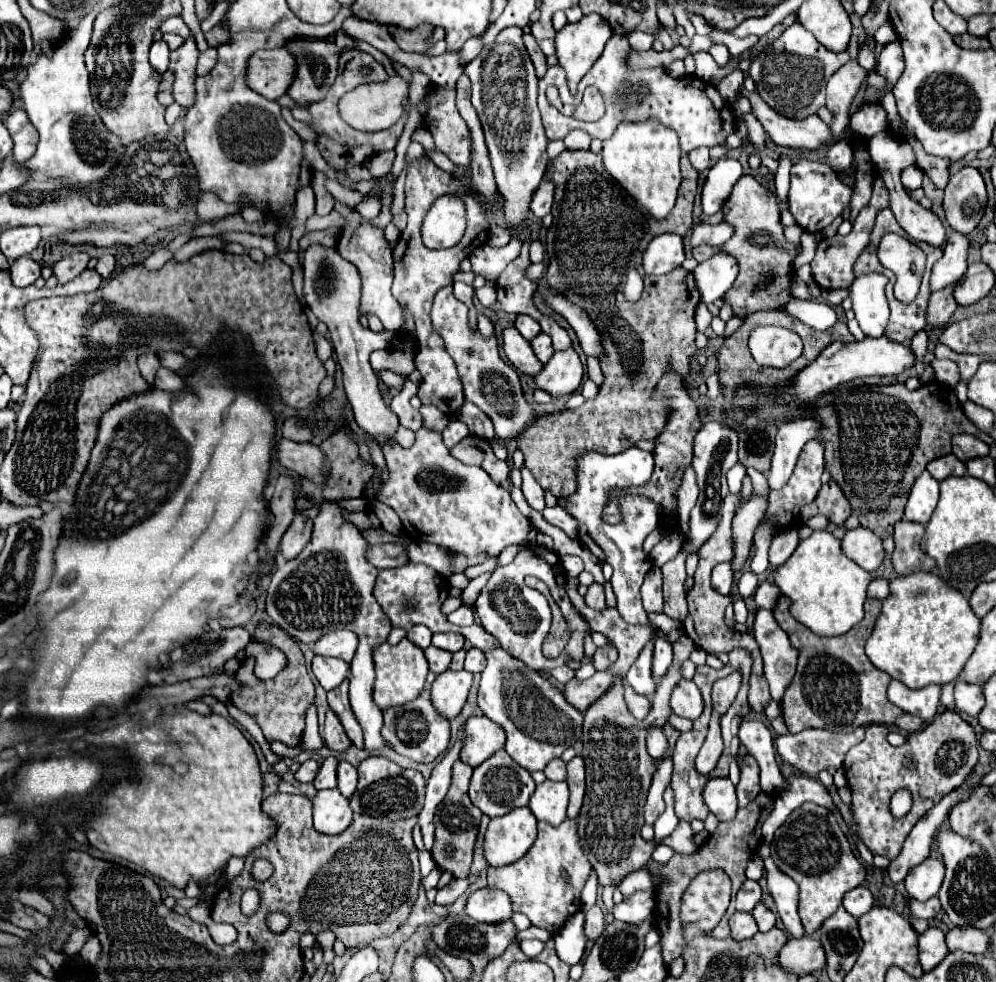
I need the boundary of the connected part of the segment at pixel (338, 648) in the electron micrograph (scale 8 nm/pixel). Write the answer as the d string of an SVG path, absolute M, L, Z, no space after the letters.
M349 630L327 632L313 644L313 652L319 656L333 656L333 658L341 658L345 662L351 662L357 642L359 640Z

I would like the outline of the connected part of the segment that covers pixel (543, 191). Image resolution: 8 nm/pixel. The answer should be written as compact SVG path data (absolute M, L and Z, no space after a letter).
M543 180L539 190L535 192L535 198L531 202L531 212L537 216L537 218L543 218L545 214L551 212L551 204L553 204L553 186L551 182Z

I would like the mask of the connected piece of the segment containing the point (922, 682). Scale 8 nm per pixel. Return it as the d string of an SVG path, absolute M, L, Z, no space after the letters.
M915 572L889 582L889 596L875 628L865 644L865 654L875 668L903 682L907 688L953 682L977 646L979 618L971 612L969 600L939 576Z

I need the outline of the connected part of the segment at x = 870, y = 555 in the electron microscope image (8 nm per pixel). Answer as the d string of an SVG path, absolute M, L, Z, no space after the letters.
M863 526L845 532L841 550L847 558L857 562L867 572L875 572L885 556L881 538L877 534L871 534L871 530L863 530Z

